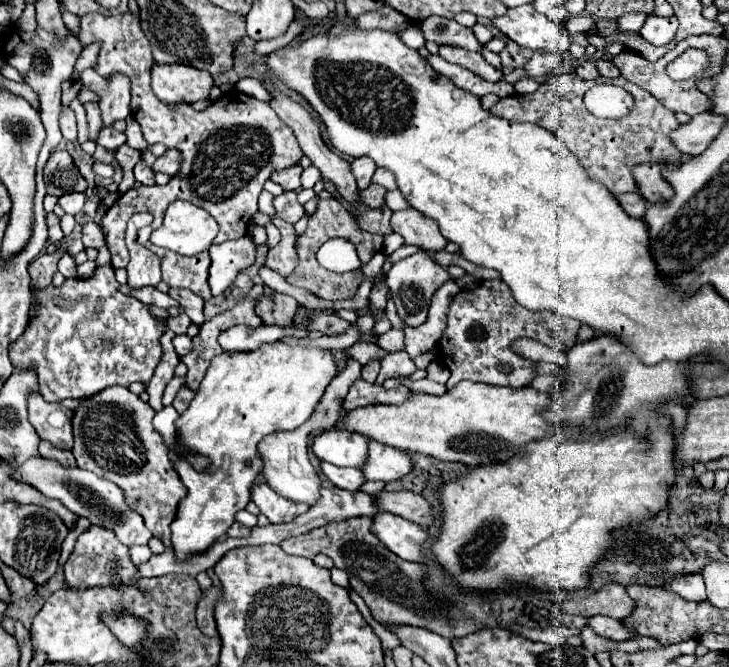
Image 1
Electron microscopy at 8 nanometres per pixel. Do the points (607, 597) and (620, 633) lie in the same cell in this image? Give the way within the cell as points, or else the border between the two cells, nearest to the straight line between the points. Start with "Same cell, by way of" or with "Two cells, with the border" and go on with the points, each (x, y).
Two cells, with the border (589, 617), (608, 617), (617, 621), (623, 621)

